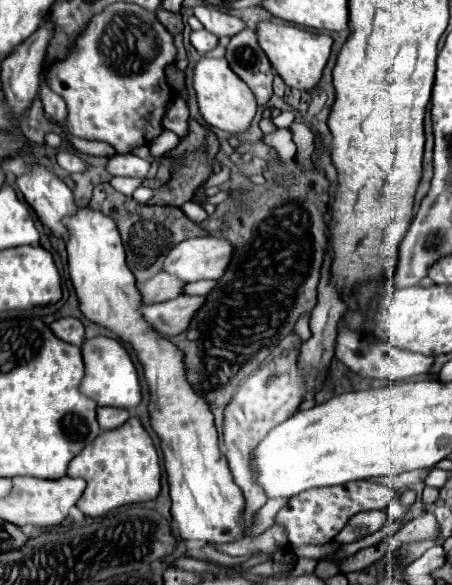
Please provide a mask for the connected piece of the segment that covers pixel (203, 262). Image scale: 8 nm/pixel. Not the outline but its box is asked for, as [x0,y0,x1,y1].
[164,238,232,282]

